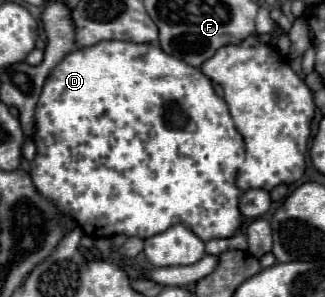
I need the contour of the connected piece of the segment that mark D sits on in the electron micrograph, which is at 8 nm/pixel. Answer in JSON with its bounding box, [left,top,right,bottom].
[31,41,245,243]

